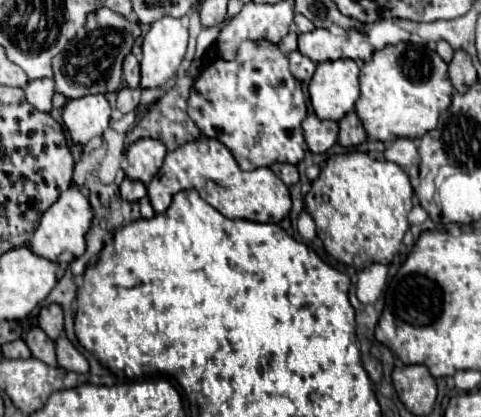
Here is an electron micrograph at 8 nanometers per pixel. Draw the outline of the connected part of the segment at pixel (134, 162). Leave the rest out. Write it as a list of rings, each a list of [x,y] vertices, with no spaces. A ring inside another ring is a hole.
[[[140,138],[132,142],[122,156],[122,170],[128,178],[148,184],[160,170],[168,150],[160,140]]]

